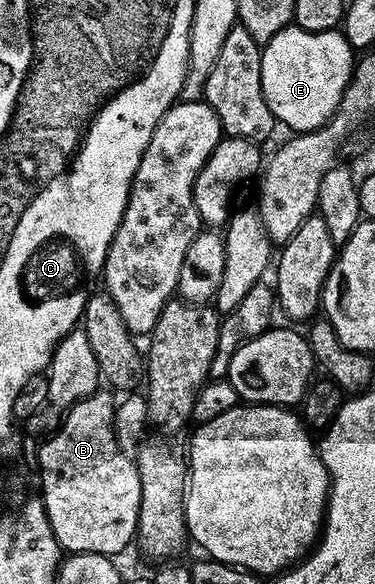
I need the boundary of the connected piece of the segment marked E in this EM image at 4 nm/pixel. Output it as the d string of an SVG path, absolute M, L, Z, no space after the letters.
M289 25L263 44L260 68L262 93L276 122L288 125L292 133L316 131L340 107L340 99L352 79L354 48L343 34Z

